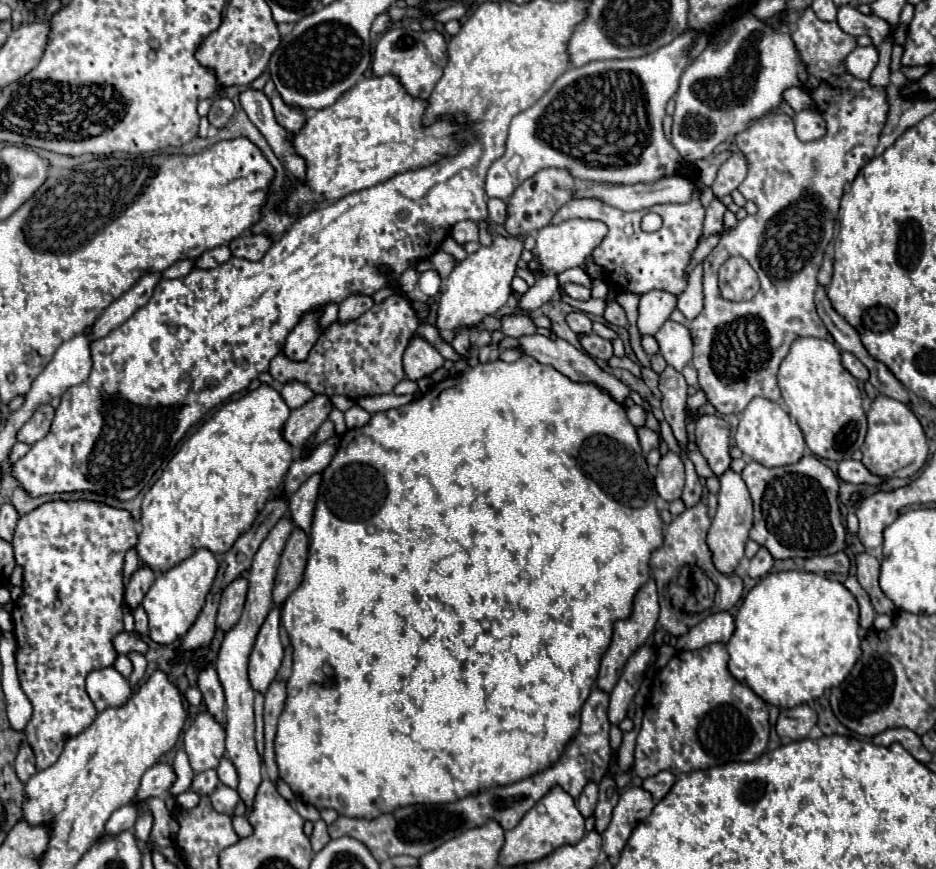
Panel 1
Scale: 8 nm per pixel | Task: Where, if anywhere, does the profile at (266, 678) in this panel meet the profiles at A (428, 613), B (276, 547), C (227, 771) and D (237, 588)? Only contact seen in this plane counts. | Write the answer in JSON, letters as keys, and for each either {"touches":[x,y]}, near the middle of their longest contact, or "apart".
{"A":{"touches":[280,620]},"B":{"touches":[253,648]},"C":"apart","D":"apart"}

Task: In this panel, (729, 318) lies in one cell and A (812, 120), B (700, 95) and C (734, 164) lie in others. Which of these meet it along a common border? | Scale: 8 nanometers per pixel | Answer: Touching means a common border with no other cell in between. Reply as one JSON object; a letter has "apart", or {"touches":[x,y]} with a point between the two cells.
{"A":{"touches":[814,139]},"B":{"touches":[800,55]},"C":{"touches":[746,166]}}

